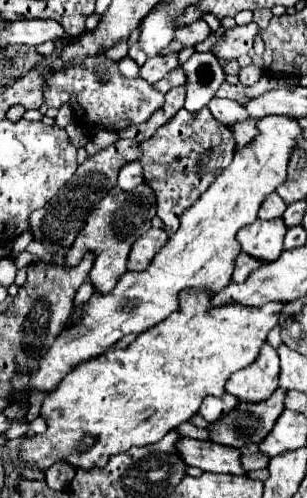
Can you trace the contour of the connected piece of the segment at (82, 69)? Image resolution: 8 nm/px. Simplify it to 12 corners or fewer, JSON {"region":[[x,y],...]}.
{"region":[[104,55],[40,65],[44,103],[70,103],[80,125],[120,131],[144,123],[164,95],[126,79]]}

